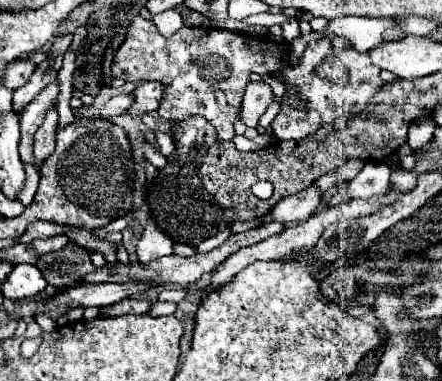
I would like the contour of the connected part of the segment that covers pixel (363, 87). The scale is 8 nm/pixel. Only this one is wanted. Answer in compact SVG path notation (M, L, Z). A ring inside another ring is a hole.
M137 16L127 30L123 44L115 52L111 64L111 76L125 82L153 80L165 84L165 94L157 114L165 120L181 122L191 116L203 116L221 140L231 140L235 136L233 122L241 110L244 92L251 74L277 76L285 84L287 92L295 92L295 102L283 108L273 120L273 136L277 140L303 140L315 134L323 124L333 124L341 130L347 122L359 116L371 96L385 84L379 76L379 68L371 64L365 56L359 56L359 64L349 68L347 84L331 84L313 74L313 68L332 52L332 42L327 37L307 44L299 62L291 60L291 46L263 36L249 36L231 30L217 28L181 28L175 36L163 38L151 20Z

